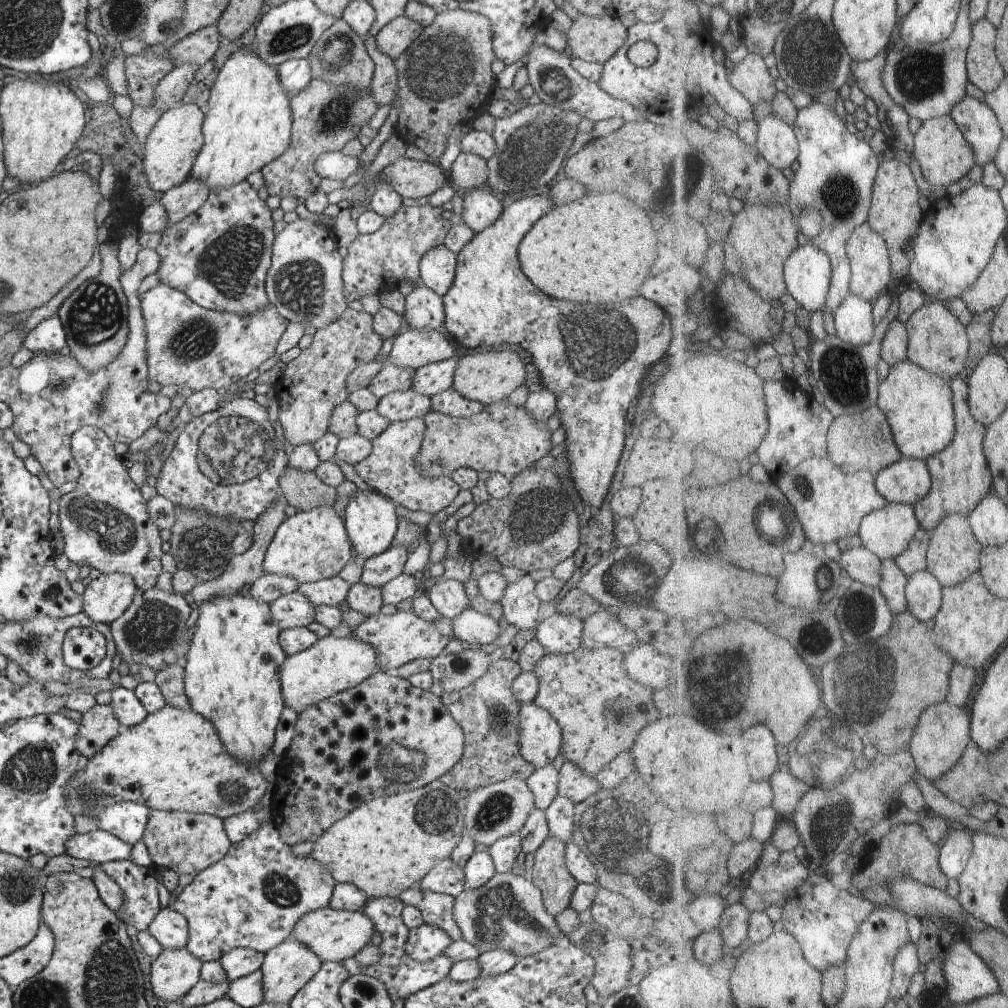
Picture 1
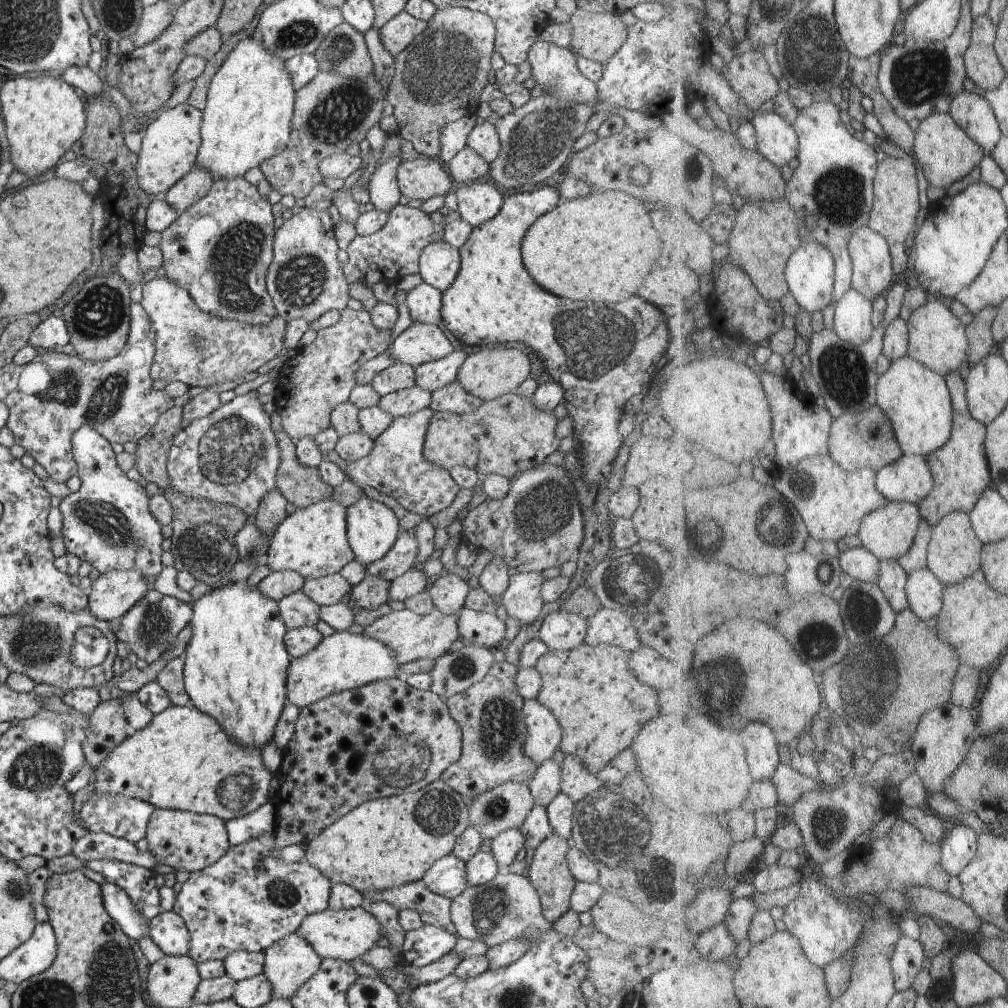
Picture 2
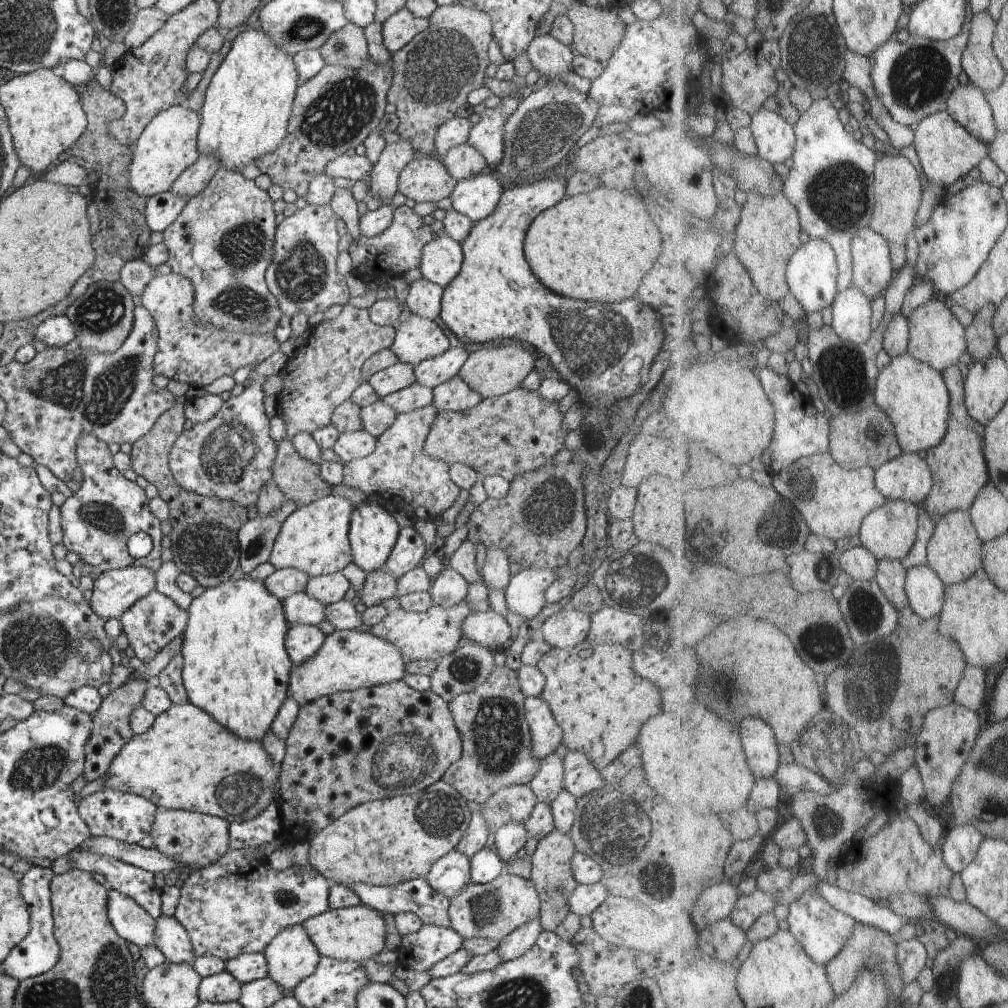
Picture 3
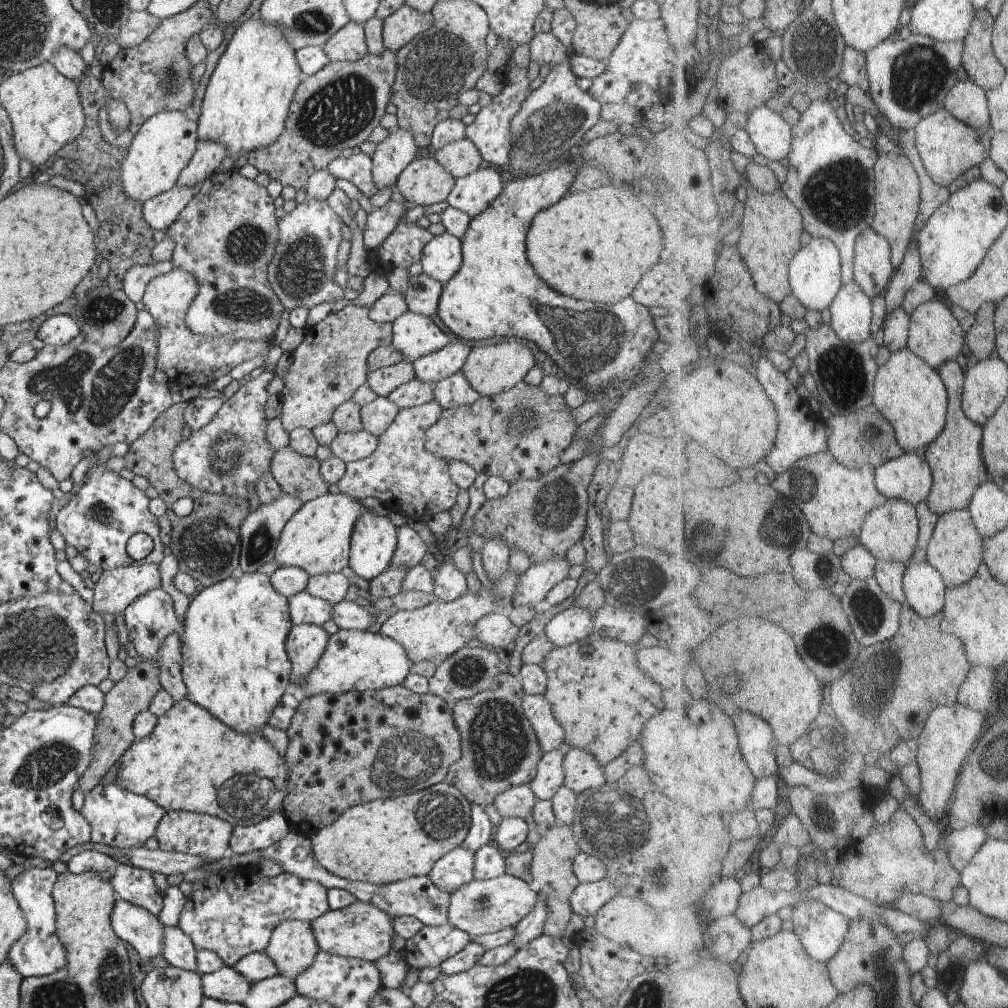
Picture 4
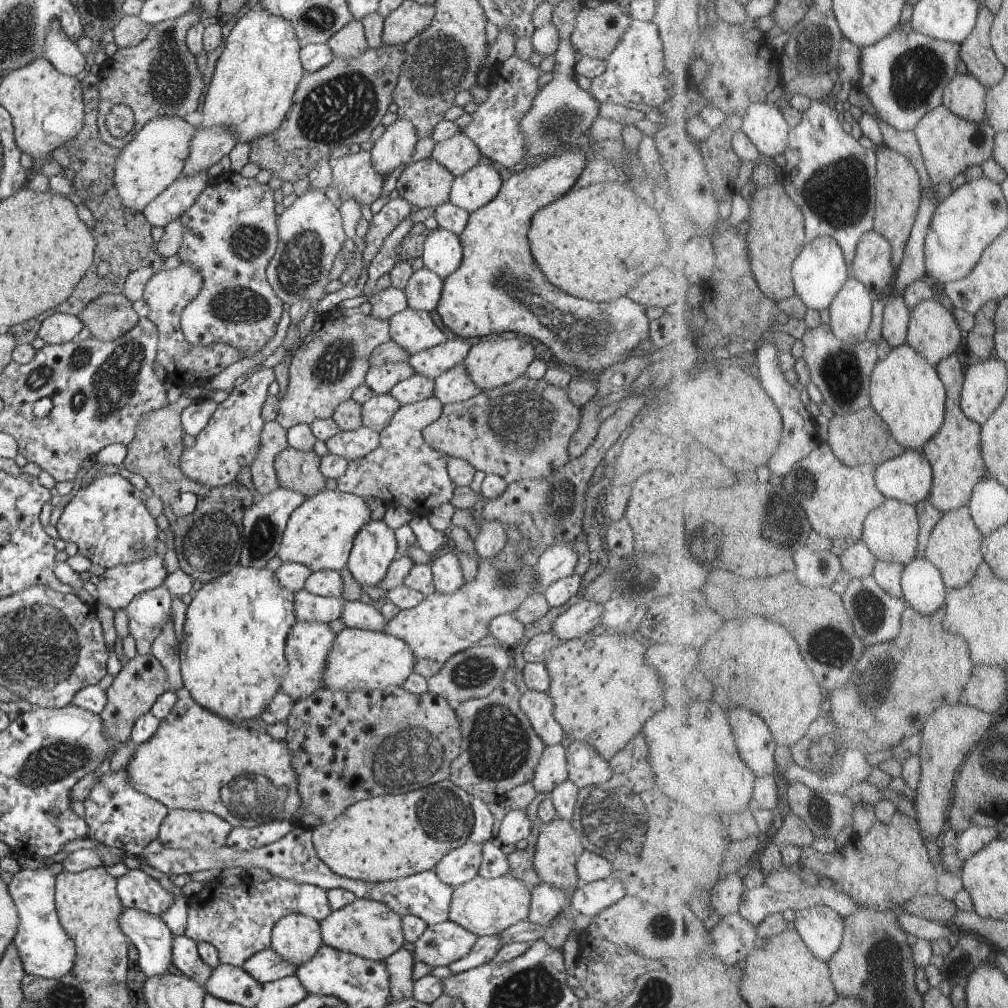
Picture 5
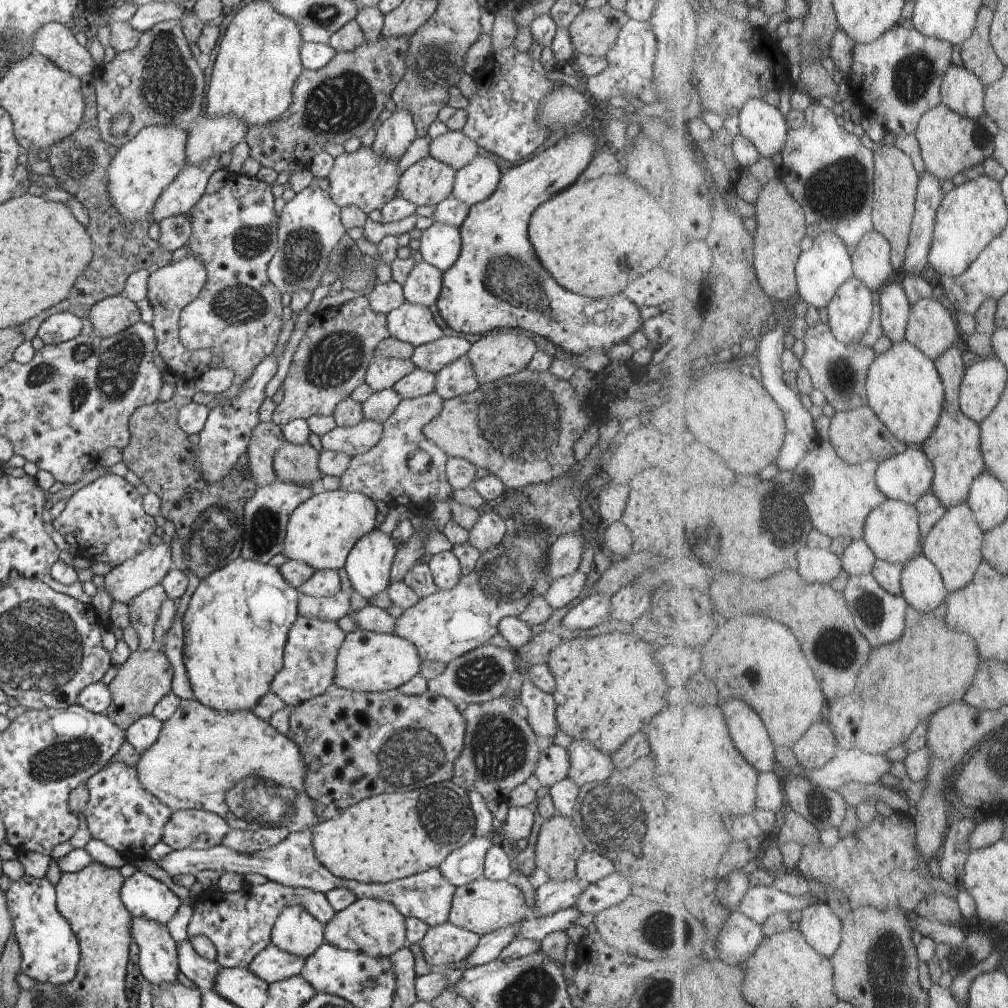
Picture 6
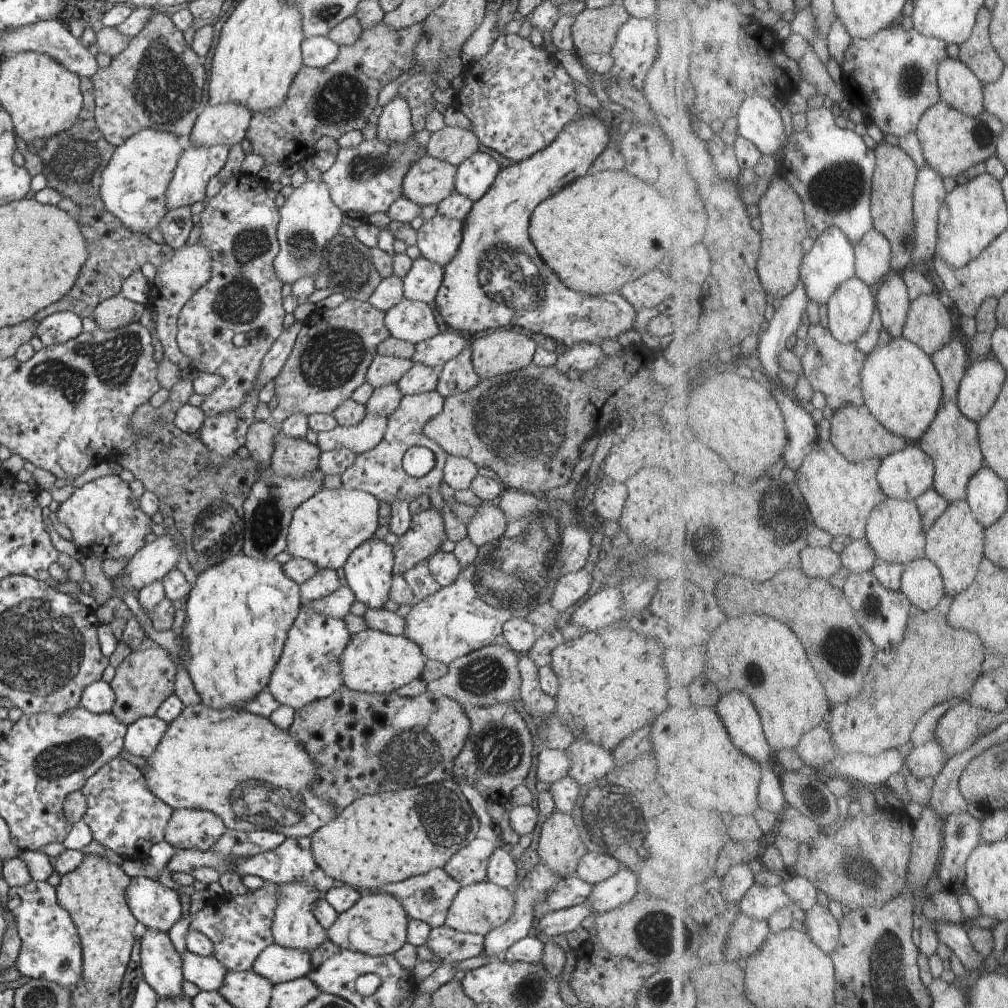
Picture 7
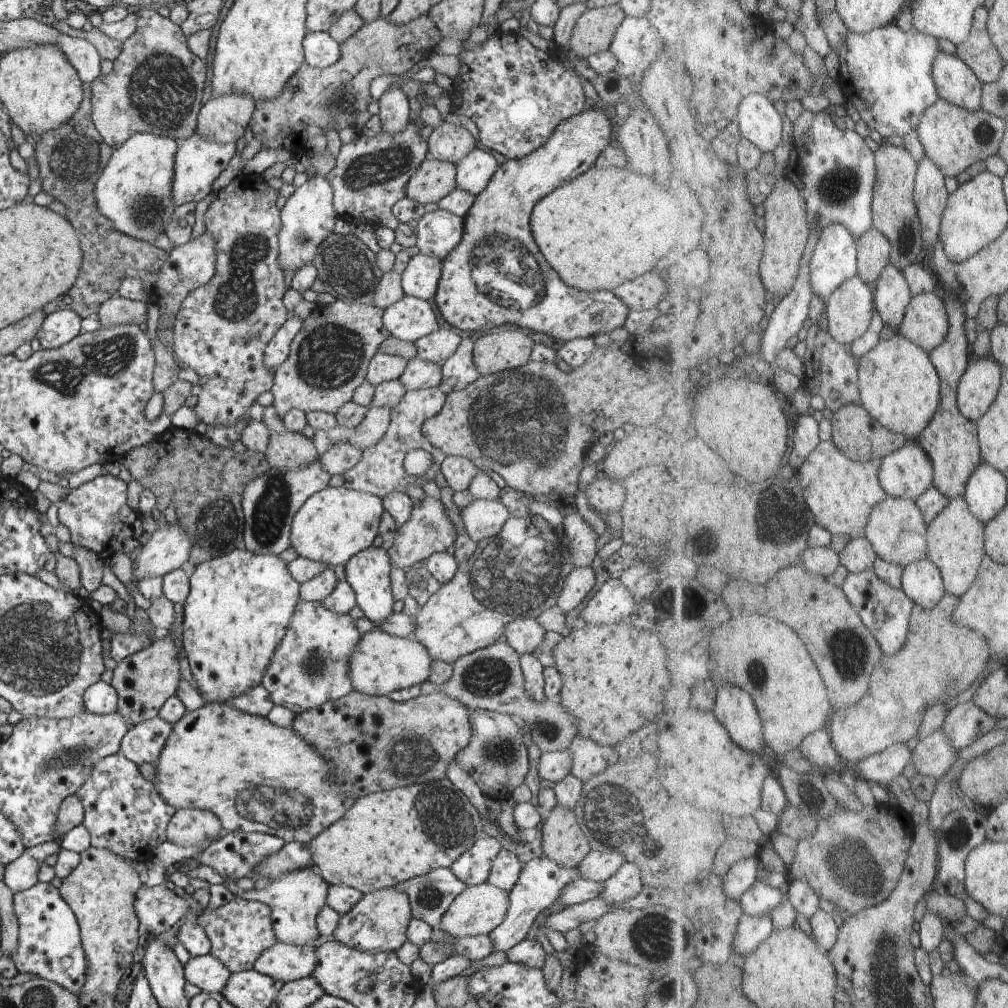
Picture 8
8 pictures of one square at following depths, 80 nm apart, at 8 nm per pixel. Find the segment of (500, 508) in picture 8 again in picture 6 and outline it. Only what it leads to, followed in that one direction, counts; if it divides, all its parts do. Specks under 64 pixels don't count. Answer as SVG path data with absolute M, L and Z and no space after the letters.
M485 506L484 514L479 515L474 528L469 532L469 543L481 553L500 546L508 538L506 521L490 506Z

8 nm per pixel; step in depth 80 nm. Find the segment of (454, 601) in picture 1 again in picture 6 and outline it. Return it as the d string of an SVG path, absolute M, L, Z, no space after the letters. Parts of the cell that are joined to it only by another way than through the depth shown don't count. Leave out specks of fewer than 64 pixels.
M452 550L436 553L426 560L438 590L447 591L454 588L464 575L458 557Z

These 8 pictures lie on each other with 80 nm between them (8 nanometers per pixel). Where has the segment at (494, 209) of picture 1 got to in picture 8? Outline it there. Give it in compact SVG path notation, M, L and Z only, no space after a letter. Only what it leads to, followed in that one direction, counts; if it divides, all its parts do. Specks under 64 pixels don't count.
M474 148L456 162L455 168L455 187L476 197L488 186L492 174L498 169L498 162L492 154Z

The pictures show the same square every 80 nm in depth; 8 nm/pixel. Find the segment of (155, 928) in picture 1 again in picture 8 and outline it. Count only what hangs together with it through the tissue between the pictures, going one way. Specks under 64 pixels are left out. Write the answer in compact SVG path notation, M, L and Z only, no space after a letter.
M211 954L191 956L183 971L186 981L209 993L221 993L231 975L227 966Z

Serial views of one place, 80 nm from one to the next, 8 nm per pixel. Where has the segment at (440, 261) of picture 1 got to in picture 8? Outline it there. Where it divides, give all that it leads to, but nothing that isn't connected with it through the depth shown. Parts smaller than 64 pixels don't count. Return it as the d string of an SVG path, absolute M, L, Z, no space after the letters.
M438 209L425 213L414 230L421 254L444 261L463 236L463 219Z

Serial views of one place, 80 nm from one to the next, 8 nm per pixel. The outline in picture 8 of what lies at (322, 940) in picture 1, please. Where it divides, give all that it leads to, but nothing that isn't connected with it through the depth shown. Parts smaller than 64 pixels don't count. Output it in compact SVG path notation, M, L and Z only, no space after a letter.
M386 887L363 893L362 898L343 914L334 929L334 938L343 945L367 953L383 953L398 950L407 941L407 928L413 916L409 898L394 887Z

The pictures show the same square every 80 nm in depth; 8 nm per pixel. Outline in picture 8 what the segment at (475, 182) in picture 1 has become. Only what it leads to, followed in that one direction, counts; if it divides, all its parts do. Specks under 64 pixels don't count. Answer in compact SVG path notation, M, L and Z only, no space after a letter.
M445 121L430 134L427 150L433 159L456 165L462 156L474 150L476 141L466 128Z

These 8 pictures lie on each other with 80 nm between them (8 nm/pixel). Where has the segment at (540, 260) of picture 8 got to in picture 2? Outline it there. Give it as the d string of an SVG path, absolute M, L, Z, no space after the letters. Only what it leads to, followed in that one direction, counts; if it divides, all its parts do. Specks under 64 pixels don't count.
M545 186L538 188L538 190L532 190L532 192L518 193L509 196L509 198L504 199L502 208L500 212L484 224L479 227L473 227L469 239L459 248L460 253L460 268L454 282L442 293L442 320L444 326L450 330L450 332L458 340L462 340L464 344L468 346L501 346L506 345L508 342L522 342L524 346L528 348L528 351L535 357L542 358L546 372L552 376L554 381L556 381L564 391L564 406L566 407L567 414L573 420L573 439L578 448L580 448L580 458L582 458L583 466L583 478L586 482L590 482L592 486L598 484L598 480L602 478L608 478L610 472L612 472L612 464L614 460L618 460L618 448L623 444L622 434L618 431L618 423L623 417L623 407L624 404L632 398L635 394L640 394L642 388L646 386L649 378L655 371L658 371L657 363L662 360L663 355L667 350L668 344L670 344L674 339L672 334L670 334L667 328L668 312L659 309L652 303L645 301L641 297L634 296L626 299L622 303L617 303L615 306L606 303L593 303L585 302L581 303L578 301L571 301L568 299L563 299L549 292L546 292L540 285L537 285L526 267L523 265L522 253L521 253L521 242L526 234L526 231L532 226L533 222L536 222L543 214L548 211L554 210L559 205L559 194L556 187Z

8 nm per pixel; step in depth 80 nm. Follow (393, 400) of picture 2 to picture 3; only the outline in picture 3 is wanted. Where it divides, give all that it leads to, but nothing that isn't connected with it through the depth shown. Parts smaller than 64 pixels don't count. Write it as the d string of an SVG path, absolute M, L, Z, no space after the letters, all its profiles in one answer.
M414 382L409 387L390 393L382 400L399 415L432 405L433 389Z

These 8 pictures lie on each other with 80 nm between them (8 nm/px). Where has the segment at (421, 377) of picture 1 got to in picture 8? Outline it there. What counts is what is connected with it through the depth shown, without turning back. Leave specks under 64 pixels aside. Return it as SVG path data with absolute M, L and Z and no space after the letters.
M455 327L440 328L416 340L417 356L442 365L456 352L462 340L461 336L462 333Z

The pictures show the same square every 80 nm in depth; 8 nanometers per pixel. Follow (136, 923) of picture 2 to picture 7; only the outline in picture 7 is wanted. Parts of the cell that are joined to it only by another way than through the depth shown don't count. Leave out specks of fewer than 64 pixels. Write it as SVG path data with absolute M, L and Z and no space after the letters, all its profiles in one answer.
M146 927L140 938L141 969L145 981L159 997L182 994L181 954L166 931Z

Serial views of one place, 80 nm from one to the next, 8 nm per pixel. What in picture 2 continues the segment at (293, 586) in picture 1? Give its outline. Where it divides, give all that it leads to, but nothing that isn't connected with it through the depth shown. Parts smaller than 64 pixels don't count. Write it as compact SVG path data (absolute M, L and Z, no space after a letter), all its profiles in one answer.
M270 571L257 585L257 589L272 600L279 601L285 596L300 591L305 583L304 577L296 571Z

